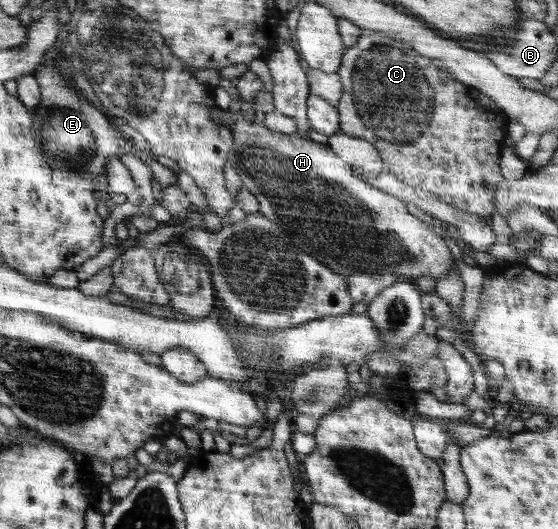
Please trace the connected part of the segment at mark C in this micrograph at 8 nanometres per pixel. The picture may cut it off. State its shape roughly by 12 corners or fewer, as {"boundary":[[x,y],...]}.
{"boundary":[[389,33],[337,72],[339,129],[489,217],[506,113]]}

